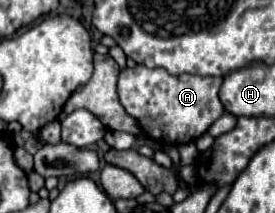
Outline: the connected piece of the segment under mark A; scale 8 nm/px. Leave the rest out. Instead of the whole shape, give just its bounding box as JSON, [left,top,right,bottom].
[118,68,224,144]

